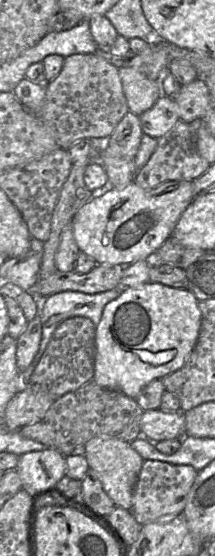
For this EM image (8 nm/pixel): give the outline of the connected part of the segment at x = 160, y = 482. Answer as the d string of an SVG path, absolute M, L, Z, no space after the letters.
M144 460L132 496L131 513L140 525L163 521L182 513L188 493L198 471L190 465L173 465L167 462Z

